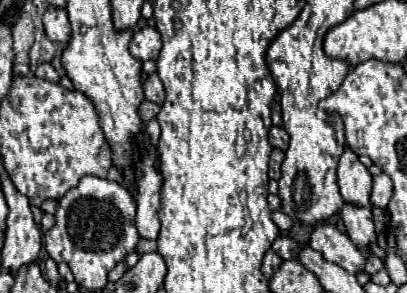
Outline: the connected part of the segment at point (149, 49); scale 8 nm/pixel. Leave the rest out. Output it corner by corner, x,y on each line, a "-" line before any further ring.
154,27
136,29
136,31
132,33
130,53
132,53
138,61
158,59
160,49
162,49
162,39
160,39
160,33
158,33

